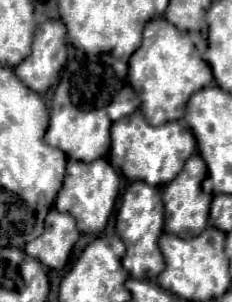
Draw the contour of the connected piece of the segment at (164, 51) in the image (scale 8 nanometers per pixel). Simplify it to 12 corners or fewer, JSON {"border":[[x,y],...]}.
{"border":[[164,17],[146,23],[129,85],[150,125],[184,117],[212,69]]}

